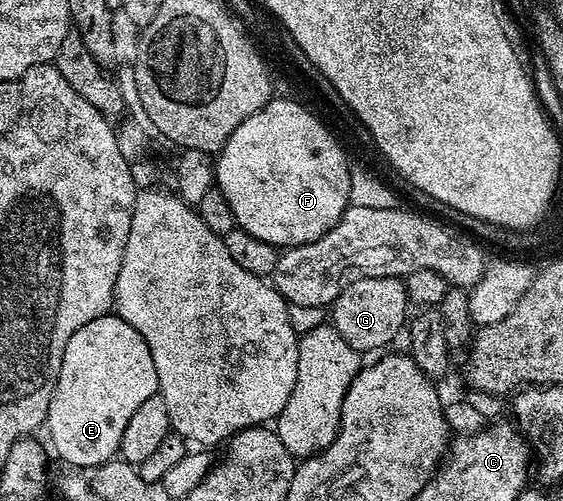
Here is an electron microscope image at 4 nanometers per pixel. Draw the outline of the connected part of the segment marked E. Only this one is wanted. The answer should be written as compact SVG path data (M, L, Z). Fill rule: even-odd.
M113 313L109 315L101 315L96 317L96 321L88 321L88 325L84 325L80 329L76 329L76 333L72 333L72 337L68 337L68 345L64 345L64 357L62 358L62 364L60 365L60 373L58 374L58 384L56 389L52 393L52 401L48 405L48 413L46 414L46 422L44 424L45 430L50 430L50 443L49 446L52 448L54 446L54 451L63 459L66 463L71 463L71 468L74 469L84 469L82 467L87 467L87 469L93 469L98 467L102 463L107 463L109 459L115 458L118 455L118 446L120 445L120 437L124 437L124 429L128 425L128 420L132 417L132 413L136 413L136 409L140 409L140 405L144 405L144 401L148 401L148 397L158 394L158 378L156 377L156 365L152 365L152 353L148 353L148 345L144 345L144 337L140 337L140 333L136 333L136 329L132 329L132 325L128 325L128 321L124 321L119 315Z

